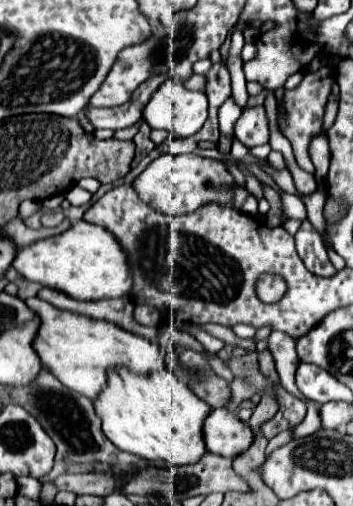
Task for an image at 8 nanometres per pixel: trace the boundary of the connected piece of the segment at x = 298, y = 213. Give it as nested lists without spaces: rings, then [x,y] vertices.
[[[281,193],[281,201],[283,201],[283,211],[287,217],[291,219],[299,219],[303,221],[307,217],[305,213],[305,205],[297,195],[289,195],[289,193]]]

